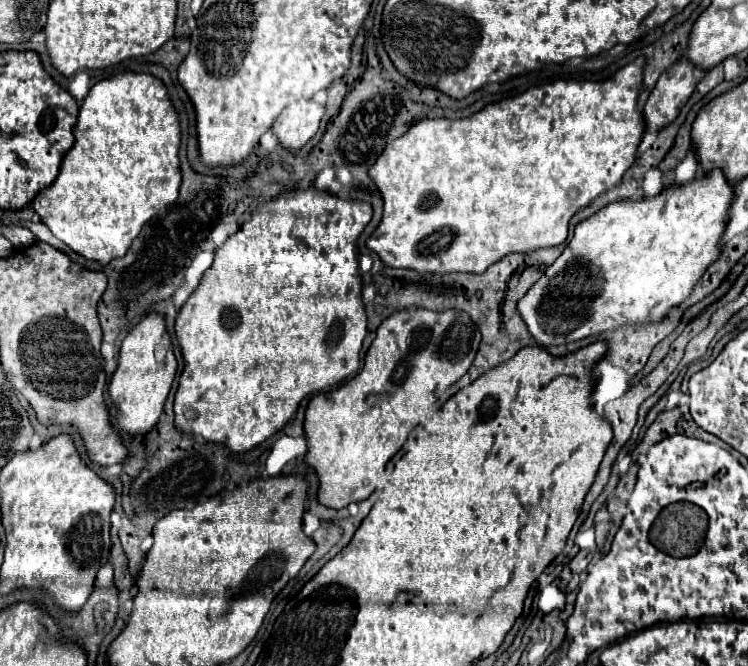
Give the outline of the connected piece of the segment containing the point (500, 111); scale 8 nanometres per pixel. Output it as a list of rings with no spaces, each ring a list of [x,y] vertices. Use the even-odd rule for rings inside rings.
[[[638,57],[634,63],[622,67],[612,79],[594,83],[594,81],[556,81],[550,85],[530,87],[528,91],[502,99],[500,103],[492,103],[484,107],[482,111],[474,113],[472,117],[448,121],[448,119],[424,119],[406,131],[406,135],[398,137],[394,143],[388,143],[378,155],[374,167],[370,167],[370,179],[374,181],[382,201],[384,201],[384,213],[380,225],[374,229],[370,239],[366,241],[366,247],[382,259],[388,267],[400,267],[400,269],[414,269],[418,273],[484,273],[492,263],[500,261],[502,257],[510,253],[530,253],[544,247],[556,247],[562,241],[566,241],[568,235],[568,221],[575,211],[582,209],[600,193],[616,187],[622,181],[622,175],[632,167],[636,161],[636,149],[640,145],[642,133],[644,133],[644,119],[642,113],[636,111],[636,101],[640,95],[642,85],[642,67],[646,59]]]

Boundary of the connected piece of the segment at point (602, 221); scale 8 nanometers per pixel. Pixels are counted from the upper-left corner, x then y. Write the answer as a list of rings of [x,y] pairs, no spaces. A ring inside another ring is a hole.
[[[714,169],[710,175],[706,173],[684,187],[668,187],[652,199],[616,201],[580,221],[564,253],[518,301],[518,313],[530,335],[548,347],[578,341],[622,325],[662,321],[672,307],[680,305],[692,293],[694,283],[704,275],[706,267],[718,259],[732,197],[732,183],[724,179],[722,171]]]

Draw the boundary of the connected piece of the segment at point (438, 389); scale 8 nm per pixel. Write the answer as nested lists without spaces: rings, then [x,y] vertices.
[[[410,307],[384,319],[376,331],[376,339],[372,341],[364,357],[364,369],[346,385],[334,391],[318,393],[308,403],[304,419],[308,453],[304,461],[316,471],[320,481],[318,503],[332,509],[342,509],[350,503],[360,503],[368,499],[370,493],[376,489],[376,481],[384,473],[386,463],[404,445],[408,433],[422,421],[424,413],[436,403],[438,395],[454,385],[468,371],[478,351],[478,345],[480,331],[476,325],[472,325],[470,315],[464,311],[448,309],[436,313]]]

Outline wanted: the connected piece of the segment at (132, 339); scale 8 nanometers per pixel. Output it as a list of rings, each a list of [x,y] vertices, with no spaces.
[[[150,313],[122,341],[118,369],[112,375],[110,385],[108,385],[110,399],[118,409],[116,419],[122,431],[136,437],[136,435],[148,433],[158,423],[158,417],[164,411],[164,403],[170,393],[176,371],[177,361],[170,337],[166,333],[164,319],[156,313]]]

